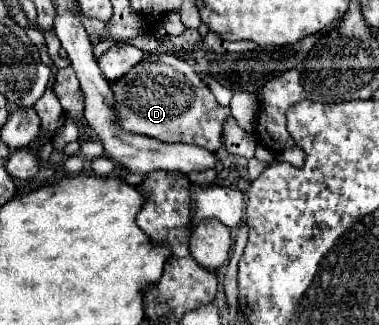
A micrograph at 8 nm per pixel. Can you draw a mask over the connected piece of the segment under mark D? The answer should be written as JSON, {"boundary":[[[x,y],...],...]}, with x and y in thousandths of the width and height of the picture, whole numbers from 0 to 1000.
{"boundary":[[[401,166],[364,191],[338,228],[290,252],[301,283],[306,375],[332,406],[359,406],[422,437],[496,437],[570,468],[586,449],[586,382],[602,332],[565,308],[554,271],[512,215],[459,166]]]}

